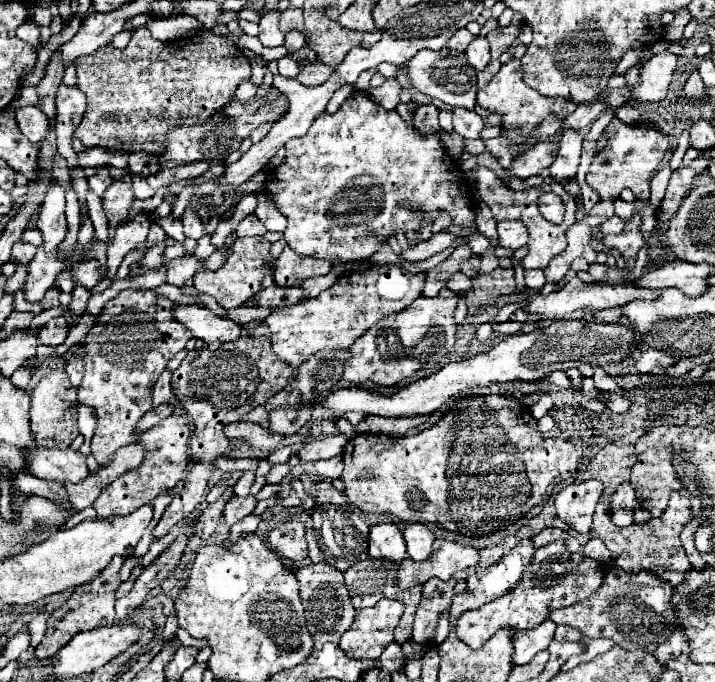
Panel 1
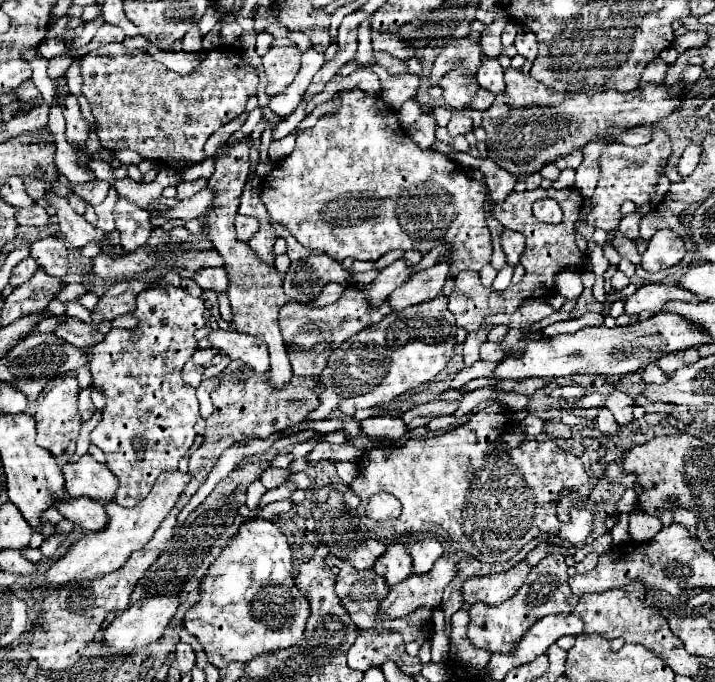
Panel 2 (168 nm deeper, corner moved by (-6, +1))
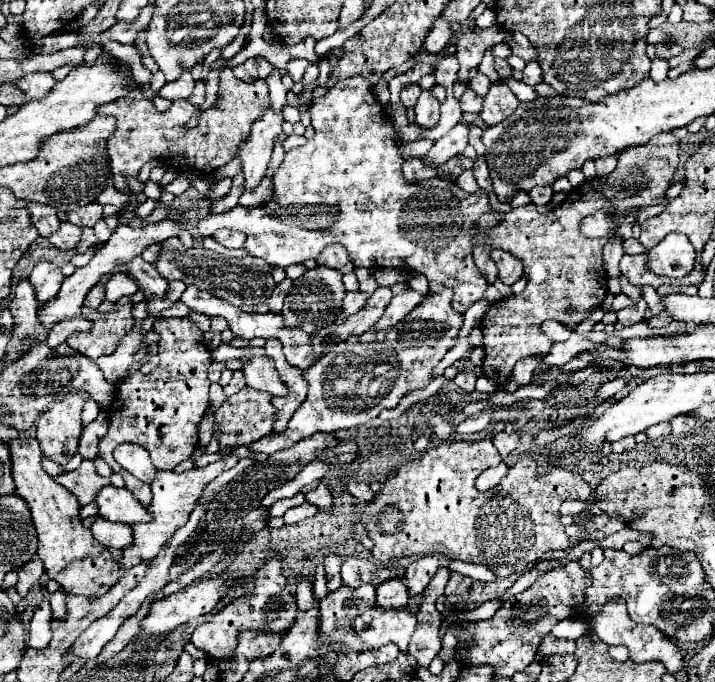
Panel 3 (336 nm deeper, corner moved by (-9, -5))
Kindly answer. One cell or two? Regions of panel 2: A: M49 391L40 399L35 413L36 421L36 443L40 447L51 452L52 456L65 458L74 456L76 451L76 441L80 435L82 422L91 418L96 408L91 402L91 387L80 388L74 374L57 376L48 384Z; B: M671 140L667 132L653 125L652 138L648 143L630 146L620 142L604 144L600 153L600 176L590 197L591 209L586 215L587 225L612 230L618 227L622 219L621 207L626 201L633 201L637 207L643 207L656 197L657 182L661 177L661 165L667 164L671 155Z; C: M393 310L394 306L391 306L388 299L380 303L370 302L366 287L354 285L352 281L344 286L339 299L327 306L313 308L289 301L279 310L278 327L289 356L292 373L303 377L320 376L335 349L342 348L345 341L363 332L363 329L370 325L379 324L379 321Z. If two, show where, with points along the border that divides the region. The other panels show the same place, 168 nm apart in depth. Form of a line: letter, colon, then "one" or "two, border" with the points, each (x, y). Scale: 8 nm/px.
A: two, border (80, 388), (77, 394), (77, 409), (82, 421)
B: one
C: one

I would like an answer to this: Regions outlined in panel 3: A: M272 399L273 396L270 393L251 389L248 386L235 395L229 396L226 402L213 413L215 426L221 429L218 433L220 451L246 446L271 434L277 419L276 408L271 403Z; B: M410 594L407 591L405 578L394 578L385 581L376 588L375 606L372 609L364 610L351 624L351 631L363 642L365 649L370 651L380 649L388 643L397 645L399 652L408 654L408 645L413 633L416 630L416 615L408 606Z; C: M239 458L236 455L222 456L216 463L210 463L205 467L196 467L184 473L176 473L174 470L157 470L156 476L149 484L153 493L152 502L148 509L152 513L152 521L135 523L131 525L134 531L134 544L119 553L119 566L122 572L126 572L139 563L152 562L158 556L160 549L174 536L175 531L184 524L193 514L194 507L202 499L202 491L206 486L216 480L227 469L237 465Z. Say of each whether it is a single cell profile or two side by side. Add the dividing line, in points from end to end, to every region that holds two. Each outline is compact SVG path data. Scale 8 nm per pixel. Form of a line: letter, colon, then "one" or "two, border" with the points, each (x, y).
A: one
B: two, border (374, 606), (383, 611), (407, 607)
C: one

